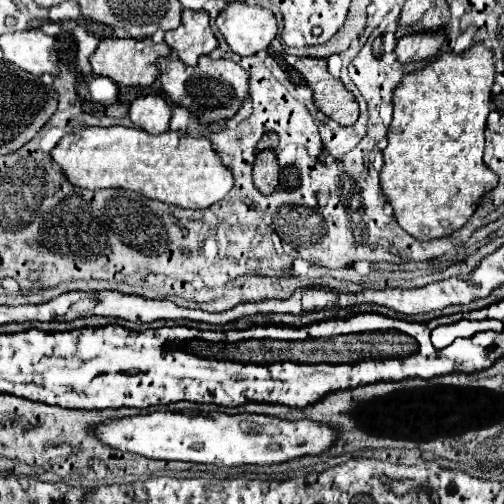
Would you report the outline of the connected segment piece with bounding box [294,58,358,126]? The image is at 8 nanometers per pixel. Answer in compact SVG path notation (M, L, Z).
M298 58L294 68L306 78L308 86L312 88L314 104L320 112L342 126L356 122L358 102L352 92L348 92L344 84L328 72L324 58Z

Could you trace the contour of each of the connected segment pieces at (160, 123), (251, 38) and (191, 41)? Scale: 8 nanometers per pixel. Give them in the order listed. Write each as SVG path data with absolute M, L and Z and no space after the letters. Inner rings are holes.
M142 96L130 104L130 120L136 128L142 128L150 134L162 134L168 130L172 108L160 96Z
M228 4L216 26L228 46L240 56L252 56L272 44L278 34L276 18L270 10L248 4Z
M184 10L180 26L166 32L166 44L176 50L184 64L196 66L200 56L206 56L218 48L218 42L208 24L208 12Z

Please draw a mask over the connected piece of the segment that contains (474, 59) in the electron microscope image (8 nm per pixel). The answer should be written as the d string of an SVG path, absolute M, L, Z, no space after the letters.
M474 44L468 52L464 54L454 54L454 52L444 52L438 56L438 60L434 60L432 64L428 64L424 70L420 72L412 72L408 76L404 76L402 84L394 90L394 118L392 124L388 128L388 146L384 148L384 166L380 172L380 188L386 194L390 206L394 208L394 218L398 220L398 224L416 240L434 240L434 238L444 238L448 234L452 234L454 230L460 230L468 218L474 214L476 206L480 204L482 196L486 192L490 192L496 184L498 184L498 176L482 162L482 152L484 152L484 128L486 128L486 118L492 112L492 84L494 84L494 56L492 52L484 46L484 44Z

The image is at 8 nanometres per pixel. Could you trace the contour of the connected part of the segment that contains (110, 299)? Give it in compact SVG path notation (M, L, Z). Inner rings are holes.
M94 292L92 298L98 300L94 306L94 314L98 316L114 316L124 318L130 322L154 322L154 320L196 320L196 322L208 322L208 324L226 324L228 320L238 320L238 310L234 312L218 312L210 314L204 310L190 310L180 308L170 300L148 300L142 296L128 296L120 292Z

